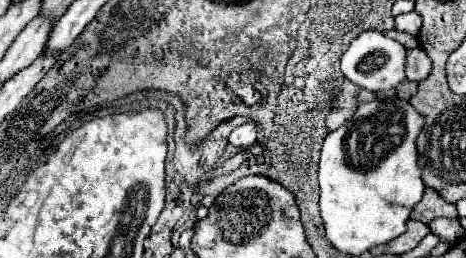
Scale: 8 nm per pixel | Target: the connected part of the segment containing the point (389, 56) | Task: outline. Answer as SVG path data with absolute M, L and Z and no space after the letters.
M366 30L358 38L352 40L348 50L342 54L342 72L348 80L352 80L356 86L362 86L370 92L380 92L380 90L390 90L396 88L404 78L404 62L406 62L406 48L398 44L396 40L388 38L382 32L376 30Z

